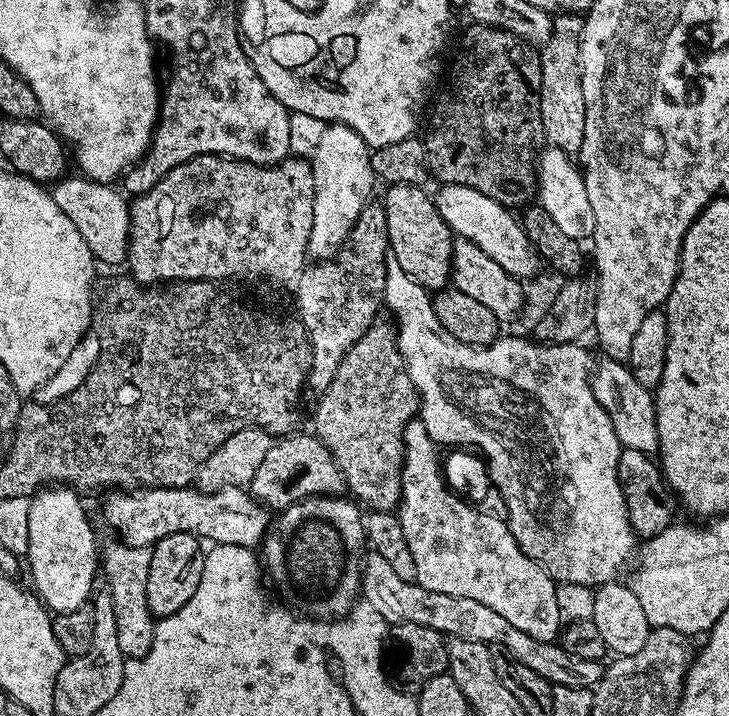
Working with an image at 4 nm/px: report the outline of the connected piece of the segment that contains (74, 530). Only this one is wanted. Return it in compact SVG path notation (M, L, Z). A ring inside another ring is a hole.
M45 486L29 499L30 536L28 538L28 555L26 568L32 571L32 584L35 595L53 613L63 614L85 607L93 595L92 583L98 580L98 544L92 533L92 524L84 513L84 504L76 496L77 493L68 486Z

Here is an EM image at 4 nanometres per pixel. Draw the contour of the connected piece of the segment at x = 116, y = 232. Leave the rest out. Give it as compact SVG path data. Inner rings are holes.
M85 176L70 177L63 177L51 187L55 205L77 227L87 249L99 263L101 260L104 264L123 265L128 259L130 204L127 197L113 185L98 183Z

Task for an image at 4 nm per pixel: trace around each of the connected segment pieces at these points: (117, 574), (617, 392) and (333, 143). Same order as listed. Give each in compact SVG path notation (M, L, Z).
M123 542L103 545L102 548L102 580L105 580L106 591L110 602L114 606L114 623L118 625L118 646L125 658L139 658L145 656L150 650L150 642L154 642L156 620L146 606L146 574L150 572L151 551L148 548L139 548Z
M600 358L597 364L595 361L590 372L590 379L594 398L598 398L598 406L602 406L602 410L606 410L606 414L610 418L610 426L614 426L614 434L618 434L620 447L642 450L649 454L655 453L659 449L660 443L658 442L658 426L656 425L656 397L653 389L642 386L642 382L638 382L638 378L634 378L627 363L611 358Z
M345 124L325 125L308 161L314 181L314 225L310 230L308 256L319 262L336 255L358 214L371 199L376 179L371 164L371 149L356 131Z

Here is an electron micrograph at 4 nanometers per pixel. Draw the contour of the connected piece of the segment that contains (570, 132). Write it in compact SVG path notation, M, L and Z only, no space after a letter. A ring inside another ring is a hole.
M559 13L553 17L552 30L540 48L542 82L539 112L545 141L568 155L577 155L585 137L586 104L581 82L581 32L583 17L579 13Z

